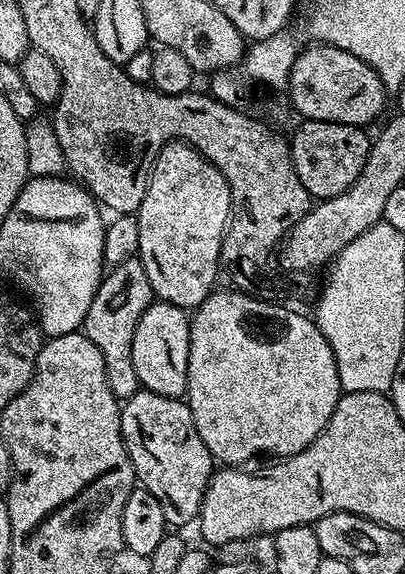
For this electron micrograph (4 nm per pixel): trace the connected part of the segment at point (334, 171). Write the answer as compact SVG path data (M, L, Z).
M302 119L300 123L293 132L293 140L288 141L289 156L293 159L295 174L299 174L299 182L303 182L310 197L317 202L343 194L359 178L363 162L367 162L371 140L365 137L366 129L356 124L322 120Z

